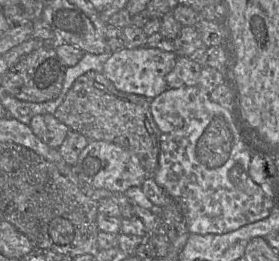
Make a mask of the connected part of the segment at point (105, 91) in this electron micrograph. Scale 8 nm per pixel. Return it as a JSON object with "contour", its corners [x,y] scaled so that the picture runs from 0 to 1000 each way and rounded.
{"contour":[[[319,272],[283,291],[201,418],[194,444],[251,498],[290,510],[319,536],[373,536],[462,575],[523,651],[530,674],[548,674],[559,659],[573,579],[573,502],[538,425],[538,383],[487,360],[423,349],[366,276]]]}

